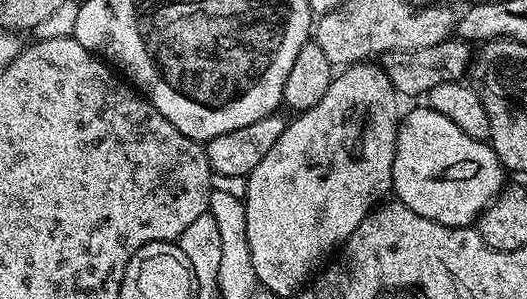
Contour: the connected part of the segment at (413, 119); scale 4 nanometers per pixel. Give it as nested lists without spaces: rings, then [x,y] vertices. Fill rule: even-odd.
[[[420,104],[417,110],[401,117],[394,148],[391,193],[395,201],[410,208],[410,212],[418,212],[418,216],[426,216],[426,220],[434,220],[438,224],[471,227],[484,209],[494,201],[496,195],[504,189],[504,177],[505,168],[492,151],[491,145],[466,136],[466,132],[462,132],[458,124],[446,120],[442,112],[434,112],[426,104]]]

